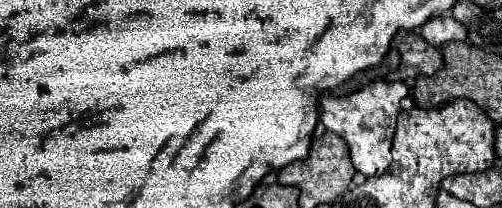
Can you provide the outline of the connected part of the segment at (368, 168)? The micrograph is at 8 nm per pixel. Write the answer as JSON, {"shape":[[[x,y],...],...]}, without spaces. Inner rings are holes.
{"shape":[[[373,81],[351,95],[343,95],[343,97],[329,95],[319,101],[323,125],[329,131],[337,133],[349,145],[353,167],[365,177],[383,175],[383,171],[391,165],[391,141],[395,133],[397,115],[401,111],[399,101],[407,97],[407,93],[409,89],[401,81],[395,83]]]}

